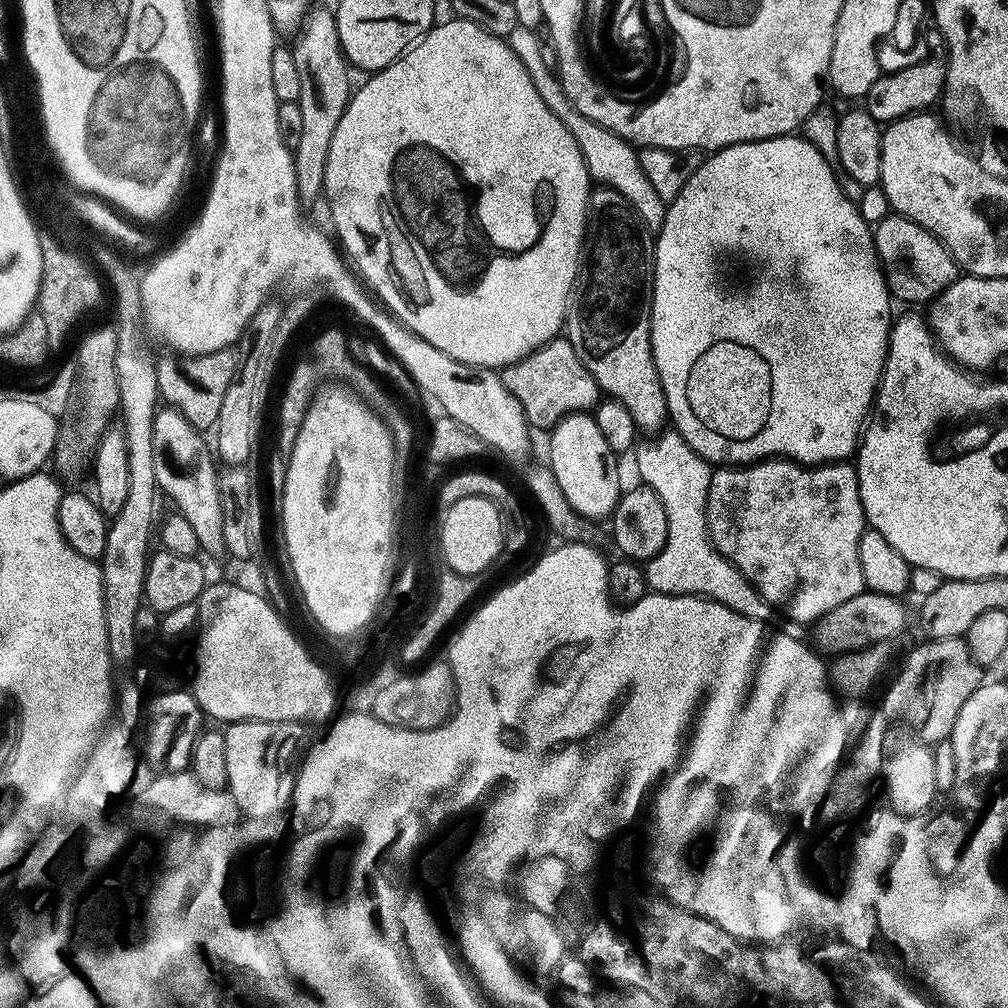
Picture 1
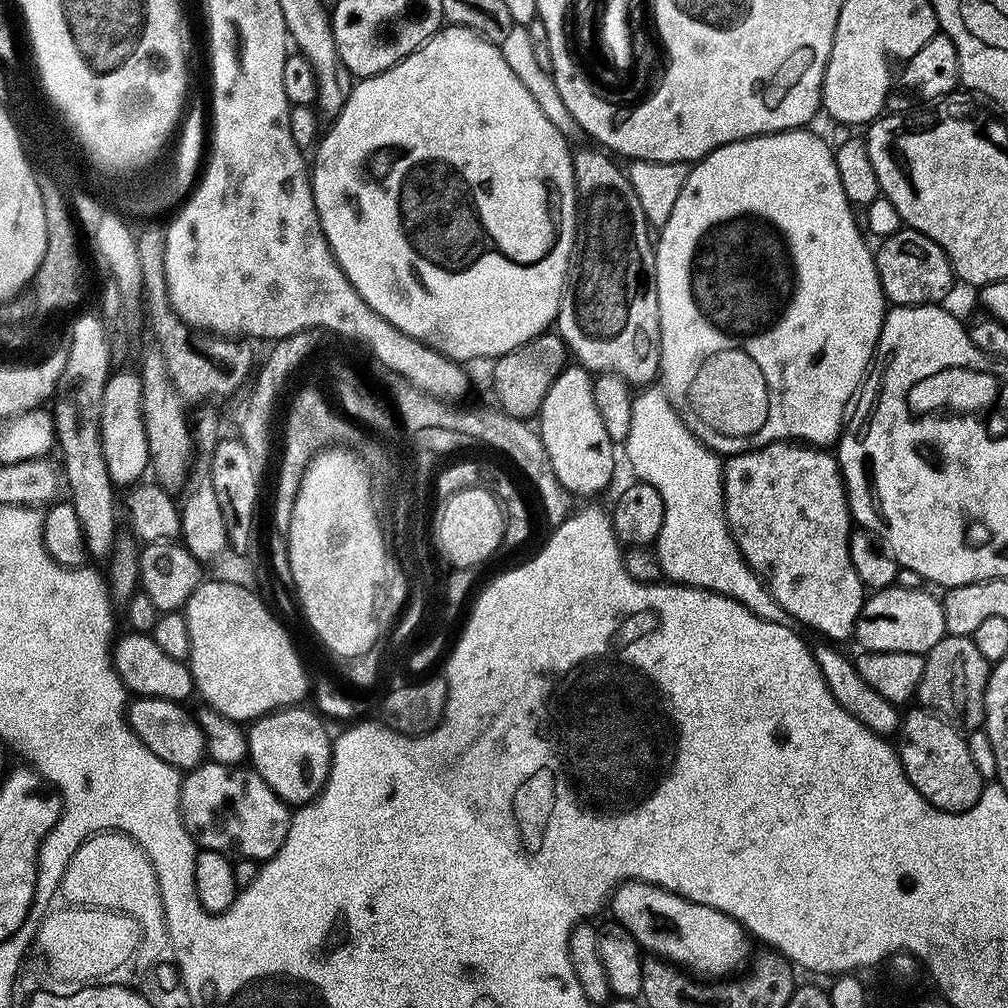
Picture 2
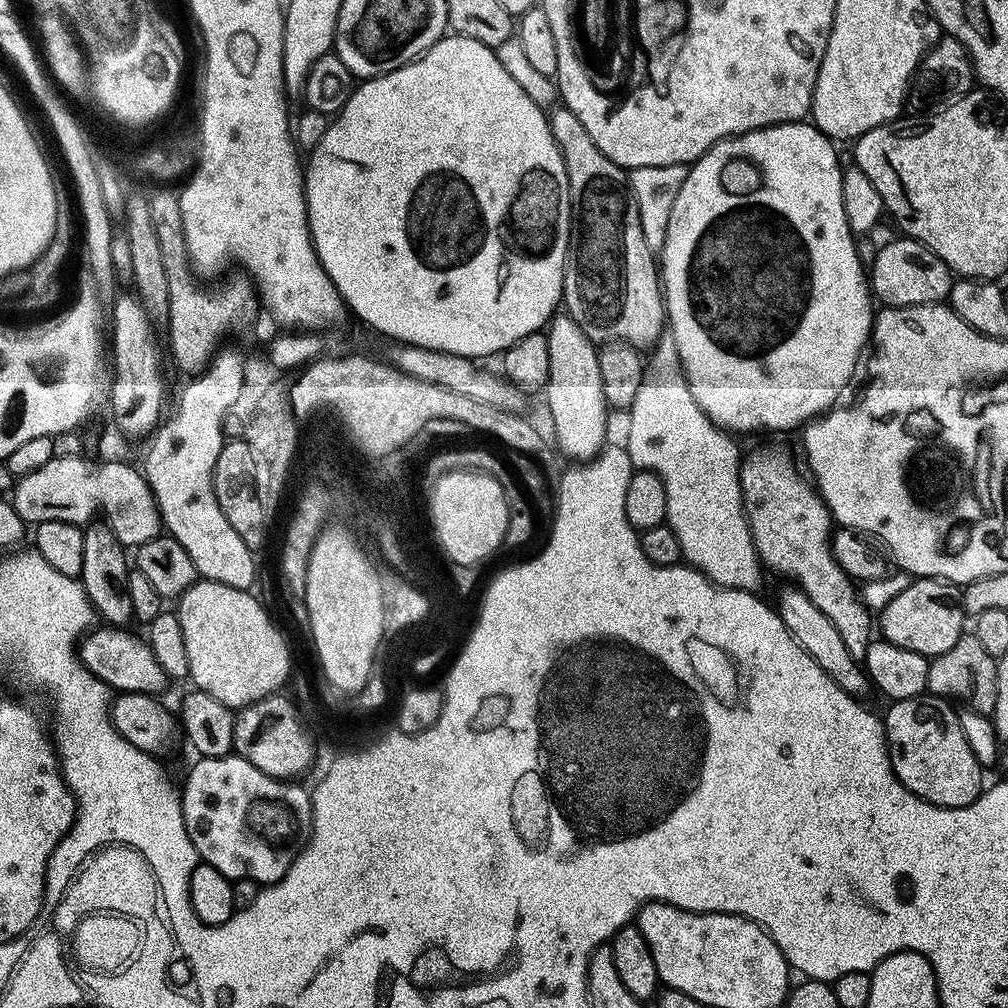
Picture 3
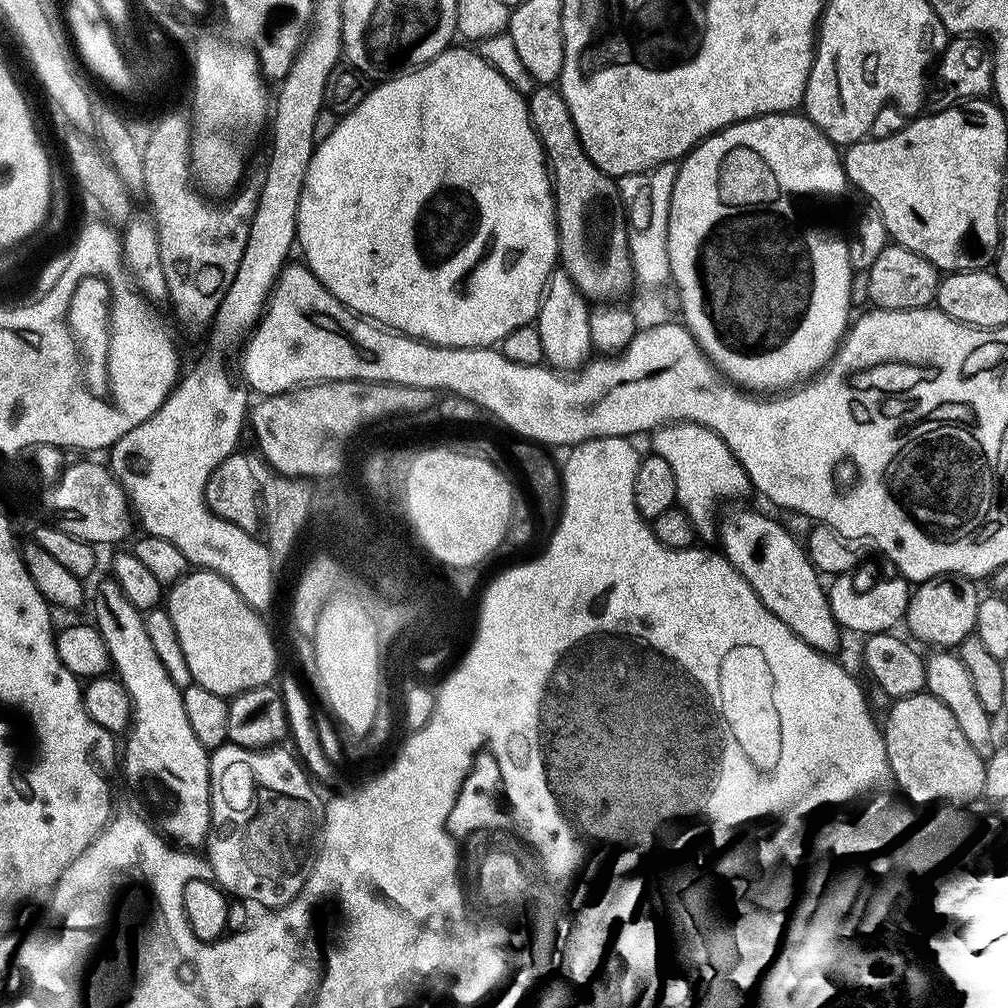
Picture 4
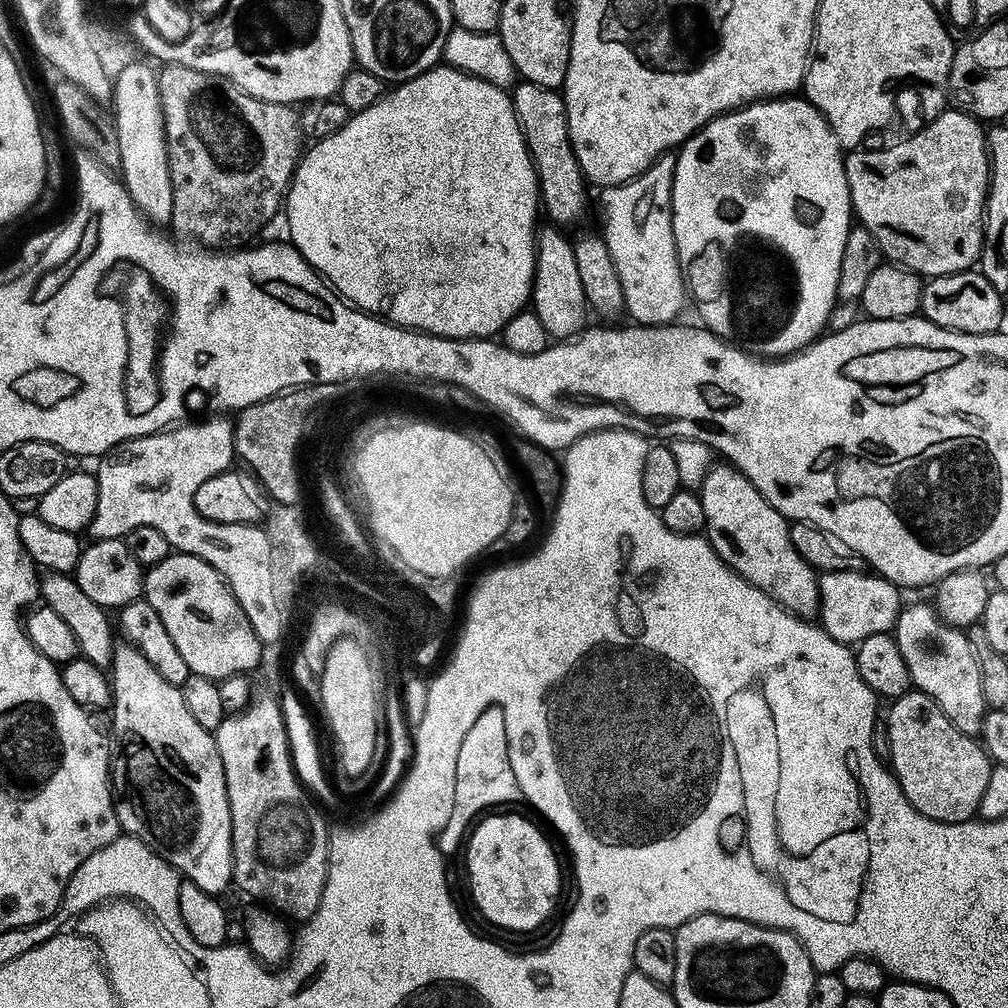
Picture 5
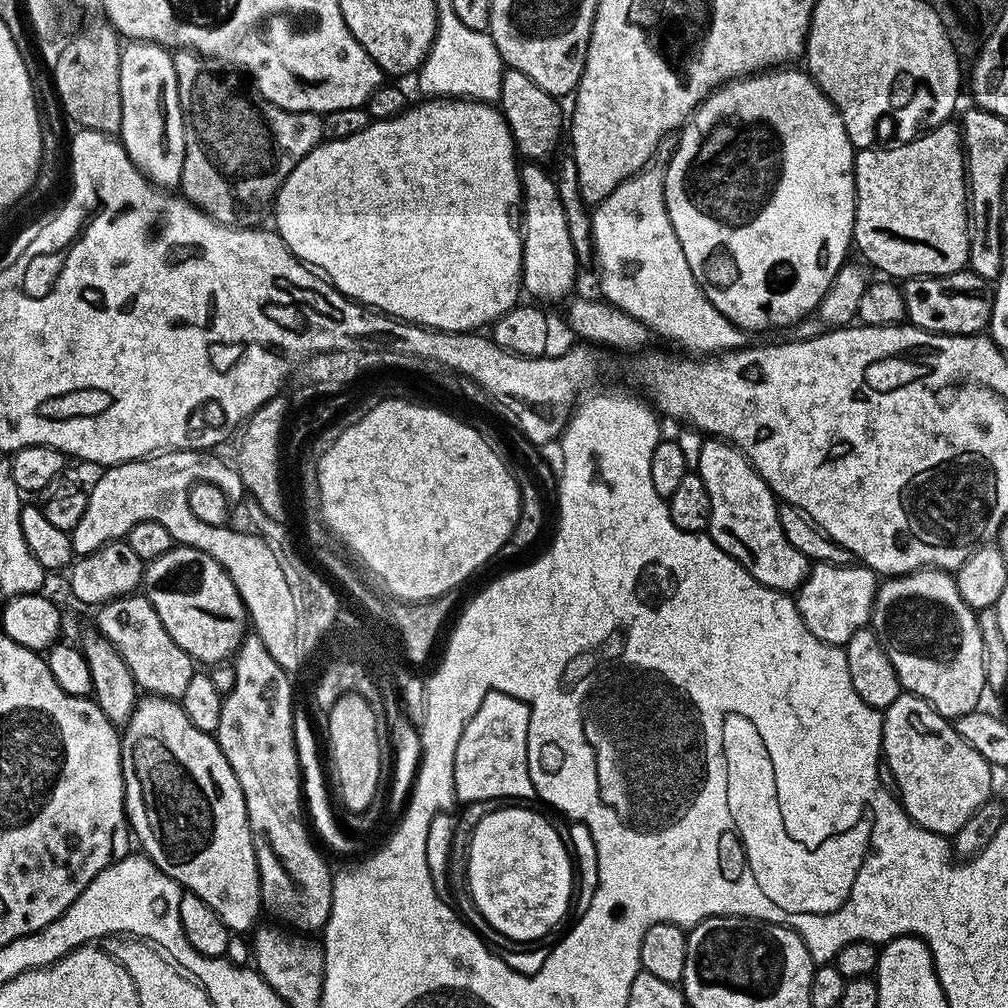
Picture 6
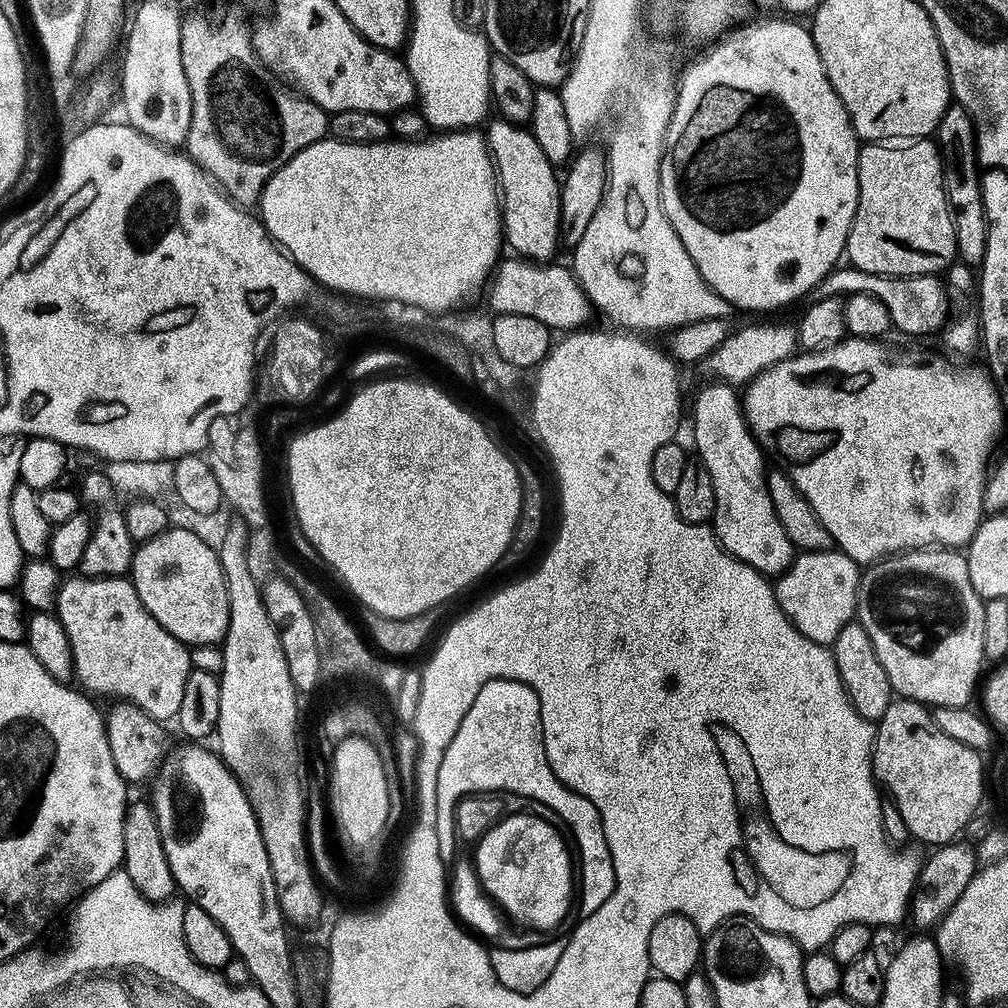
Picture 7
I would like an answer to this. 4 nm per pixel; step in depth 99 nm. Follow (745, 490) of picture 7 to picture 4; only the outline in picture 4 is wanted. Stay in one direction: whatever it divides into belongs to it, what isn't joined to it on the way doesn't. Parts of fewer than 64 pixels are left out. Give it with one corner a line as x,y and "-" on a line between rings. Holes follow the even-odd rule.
740,508
737,512
723,513
718,524
718,541
723,555
750,582
754,594
802,642
814,646
819,652
835,653
840,644
842,629
830,610
830,602
825,585
820,585
821,573
817,572
808,553
800,544
779,524
760,512
751,512
748,508

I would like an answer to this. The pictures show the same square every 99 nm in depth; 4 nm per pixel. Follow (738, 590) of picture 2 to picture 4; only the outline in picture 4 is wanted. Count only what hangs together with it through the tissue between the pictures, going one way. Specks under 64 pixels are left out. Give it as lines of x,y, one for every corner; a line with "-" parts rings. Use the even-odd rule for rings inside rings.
687,422
663,425
651,433
650,440
651,451
666,458
670,470
674,470
677,505
690,518
697,537
715,537
718,532
716,507
723,500
736,500
750,492
746,470
740,465
738,458
734,458
730,446
722,442
717,432
700,424

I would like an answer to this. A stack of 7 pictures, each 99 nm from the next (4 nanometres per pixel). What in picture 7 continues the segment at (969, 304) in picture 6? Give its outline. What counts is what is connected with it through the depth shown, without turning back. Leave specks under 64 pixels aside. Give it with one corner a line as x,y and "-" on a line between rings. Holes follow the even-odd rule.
838,266
828,272
827,275
815,284
805,296
805,303
811,305
830,298
845,297
854,293
868,293
878,298
886,310
890,312
891,322
895,331
900,330
904,334
910,336
930,336
941,333
944,325
948,322
951,313
950,302
952,302
950,294
945,283
937,275
916,275
916,276
888,276
870,274
868,271
860,271
851,266

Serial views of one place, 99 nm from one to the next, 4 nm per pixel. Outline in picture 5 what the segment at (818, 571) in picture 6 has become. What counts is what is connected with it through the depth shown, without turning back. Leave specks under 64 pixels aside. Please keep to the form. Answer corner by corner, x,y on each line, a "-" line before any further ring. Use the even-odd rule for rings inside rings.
867,571
826,572
819,577
820,610
819,627
838,642
855,646
870,638
870,634
891,633
900,616
902,601
901,589
879,574
867,576

